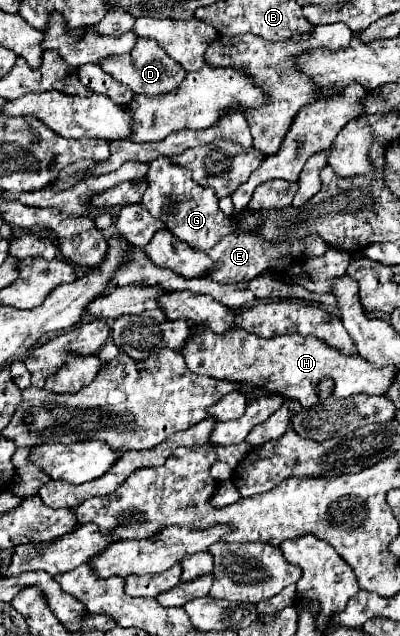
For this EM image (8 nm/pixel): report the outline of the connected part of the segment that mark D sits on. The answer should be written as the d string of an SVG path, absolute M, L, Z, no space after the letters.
M139 39L129 55L121 55L113 61L101 63L103 71L113 75L115 81L127 85L133 95L165 95L169 91L175 91L185 81L185 69L173 61L153 39Z

